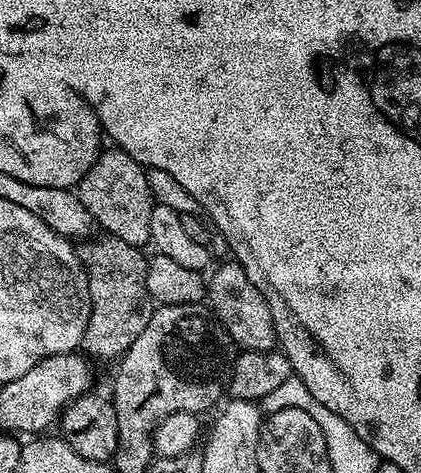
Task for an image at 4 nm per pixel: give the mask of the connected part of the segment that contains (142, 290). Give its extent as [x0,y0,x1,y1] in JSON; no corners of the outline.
[78,236,153,359]

